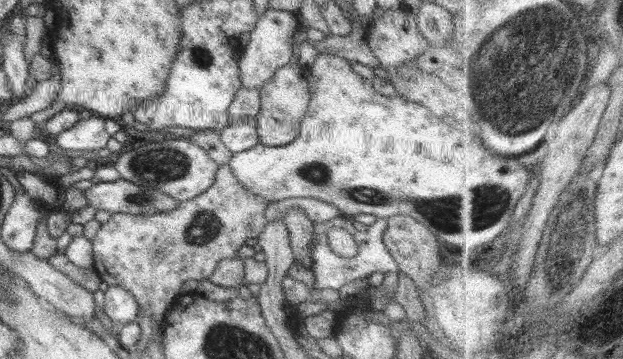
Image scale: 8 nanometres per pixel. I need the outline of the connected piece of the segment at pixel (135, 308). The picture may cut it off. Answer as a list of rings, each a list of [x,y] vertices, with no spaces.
[[[109,285],[104,292],[108,318],[117,324],[124,325],[134,321],[139,315],[139,303],[132,293],[122,286]]]

